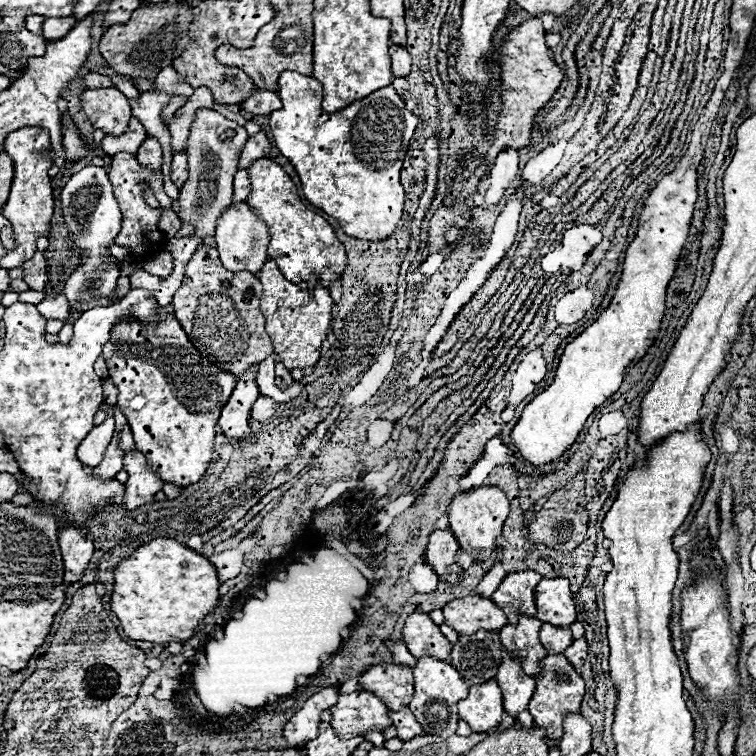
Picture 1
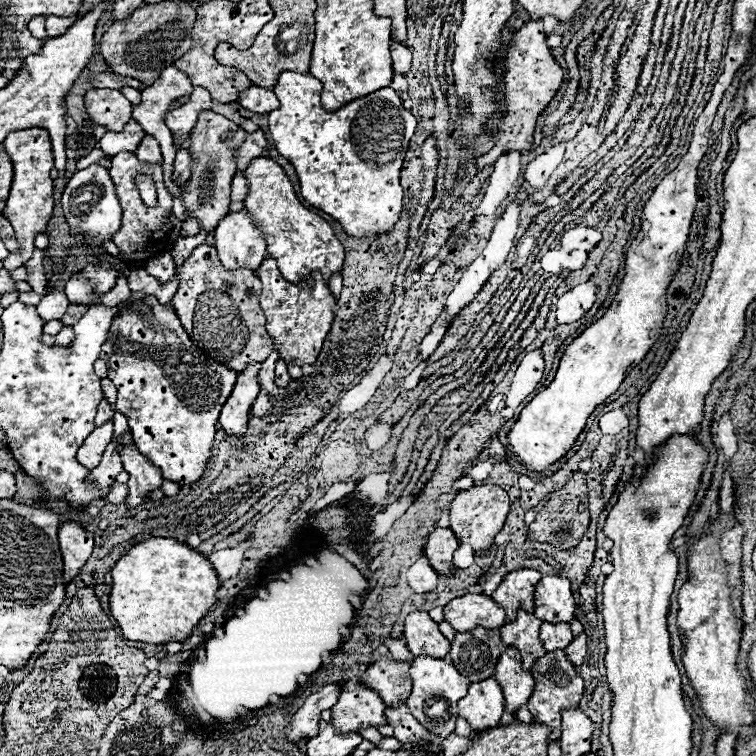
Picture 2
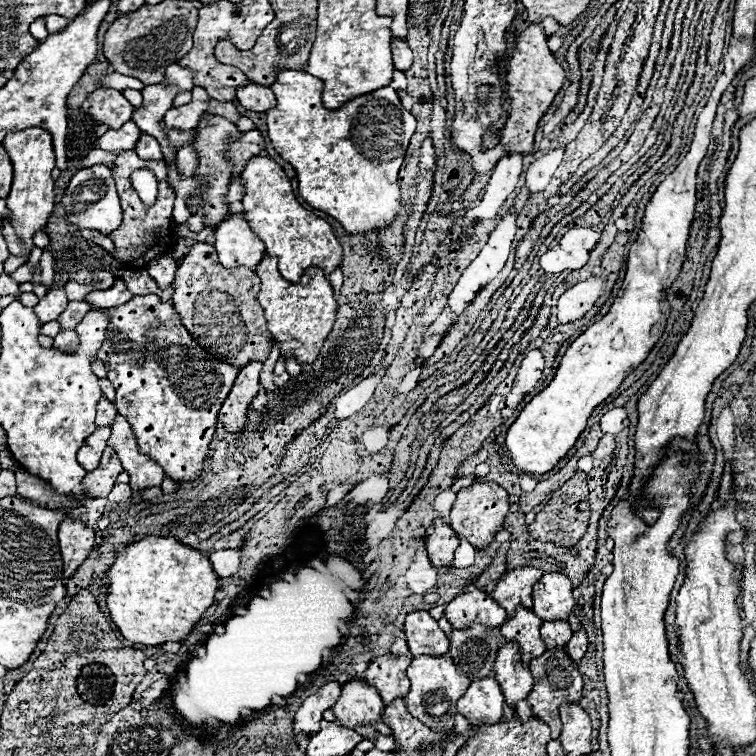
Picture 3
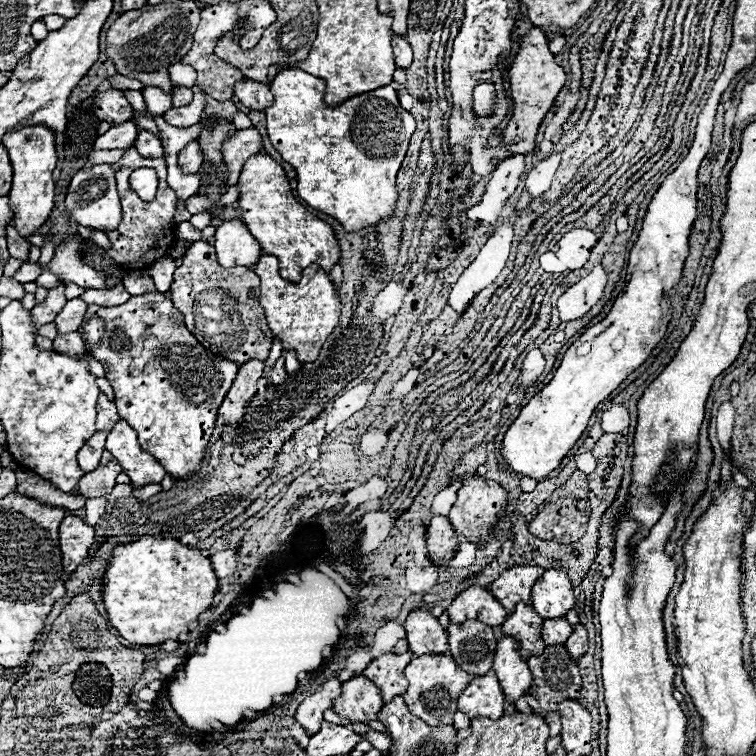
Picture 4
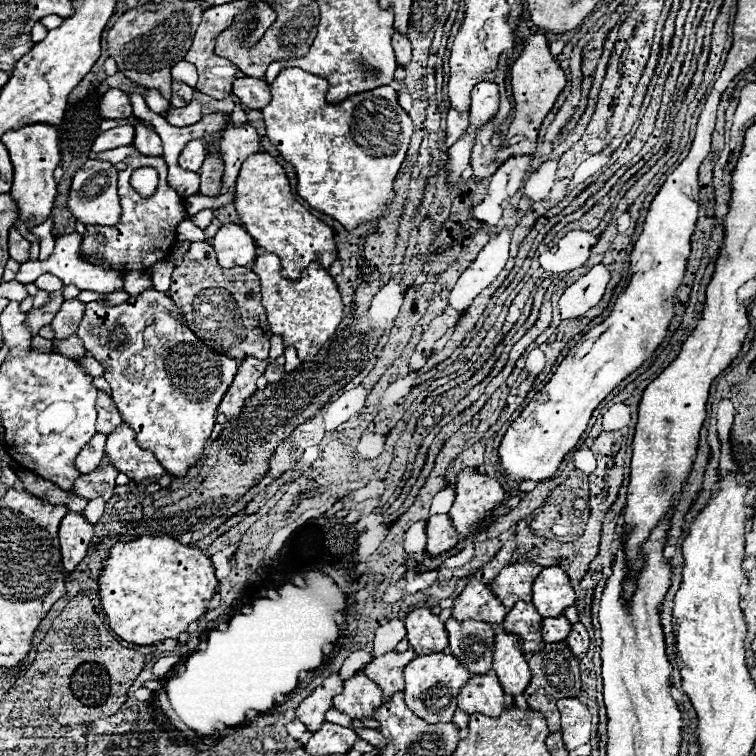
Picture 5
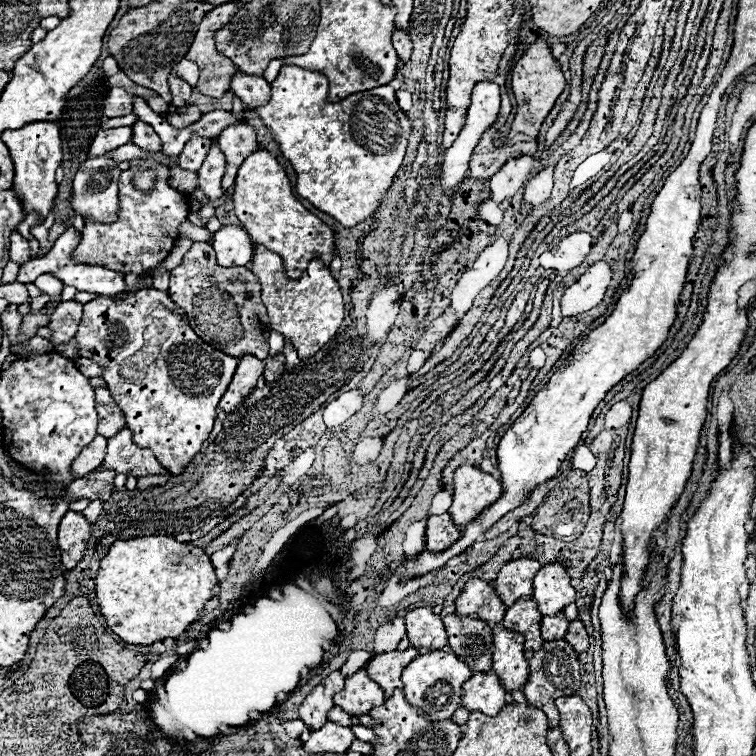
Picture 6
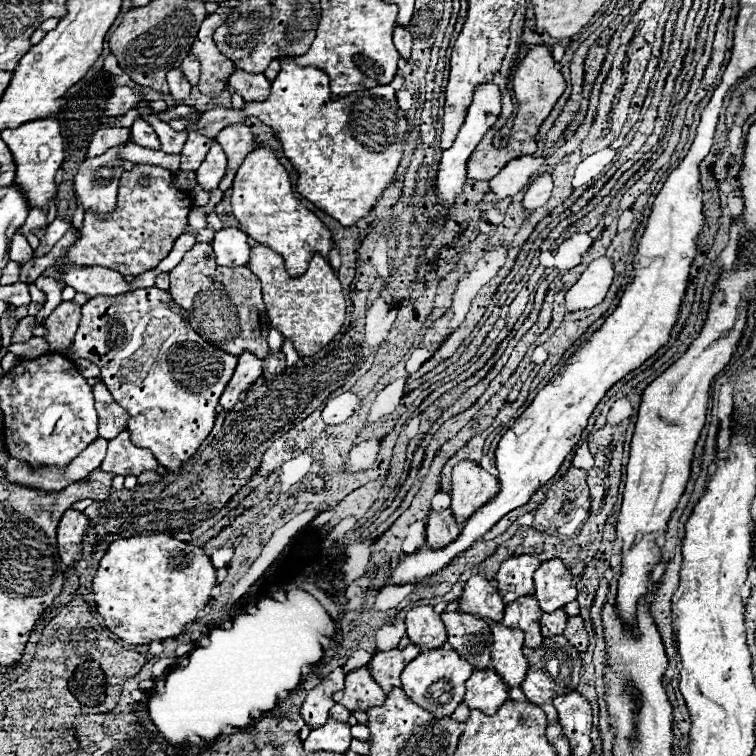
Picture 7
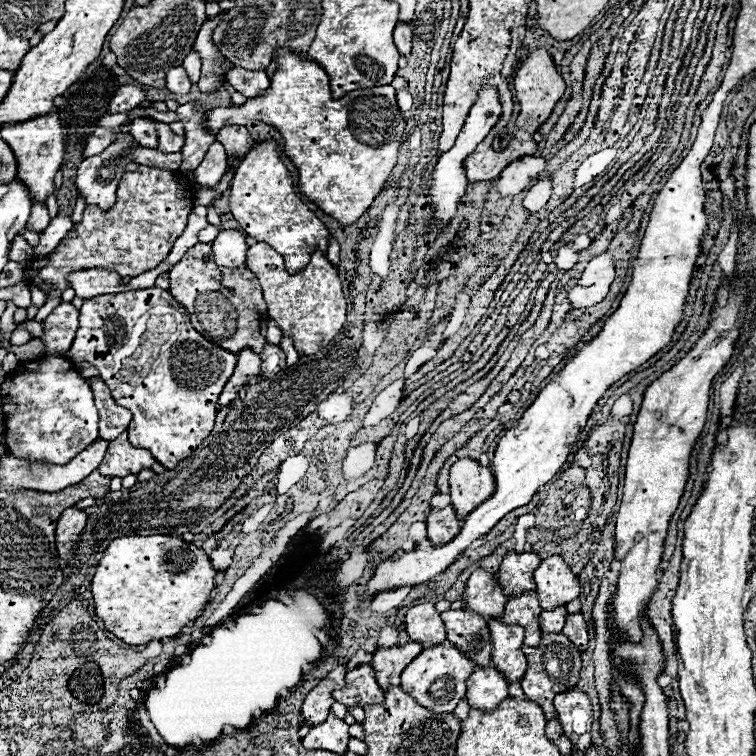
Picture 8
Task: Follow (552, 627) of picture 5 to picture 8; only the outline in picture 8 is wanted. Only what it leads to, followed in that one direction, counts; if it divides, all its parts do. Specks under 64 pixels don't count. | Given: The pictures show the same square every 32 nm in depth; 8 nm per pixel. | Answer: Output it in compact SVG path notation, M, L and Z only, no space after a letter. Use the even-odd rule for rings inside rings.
M558 606L554 608L554 612L542 612L540 614L540 628L542 628L542 634L548 634L548 632L562 632L564 624L566 624L566 608L564 606Z

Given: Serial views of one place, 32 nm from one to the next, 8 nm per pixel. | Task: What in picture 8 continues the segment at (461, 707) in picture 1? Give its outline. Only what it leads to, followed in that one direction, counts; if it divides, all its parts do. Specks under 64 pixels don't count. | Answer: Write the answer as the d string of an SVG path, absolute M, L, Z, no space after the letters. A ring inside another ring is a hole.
M476 668L466 680L466 700L470 708L492 712L508 698L508 682L496 668Z

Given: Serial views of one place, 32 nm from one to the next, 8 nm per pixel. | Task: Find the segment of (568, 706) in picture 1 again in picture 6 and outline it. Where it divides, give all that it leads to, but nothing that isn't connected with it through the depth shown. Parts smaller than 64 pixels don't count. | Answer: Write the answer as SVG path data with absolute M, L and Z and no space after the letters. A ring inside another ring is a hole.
M552 640L552 642L544 642L544 646L538 652L526 650L524 656L530 662L530 678L522 692L528 700L528 704L532 704L534 708L538 708L546 714L548 726L556 728L560 724L560 716L558 716L558 708L556 708L554 700L562 698L562 696L574 696L574 694L578 694L578 688L580 688L578 654L574 654L572 646L566 640Z

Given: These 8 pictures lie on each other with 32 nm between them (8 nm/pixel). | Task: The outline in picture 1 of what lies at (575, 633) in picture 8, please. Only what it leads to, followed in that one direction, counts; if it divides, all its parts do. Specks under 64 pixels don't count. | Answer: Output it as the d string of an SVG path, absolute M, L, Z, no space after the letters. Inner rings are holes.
M586 638L574 640L574 642L570 644L570 648L564 650L564 656L566 656L566 660L570 660L570 664L572 664L576 670L582 670L584 660L586 660Z

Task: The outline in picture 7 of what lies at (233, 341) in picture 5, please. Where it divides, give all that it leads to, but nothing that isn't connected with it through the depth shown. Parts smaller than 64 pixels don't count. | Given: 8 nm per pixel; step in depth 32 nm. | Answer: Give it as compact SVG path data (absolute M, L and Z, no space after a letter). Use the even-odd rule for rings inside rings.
M196 242L182 258L182 262L170 270L170 296L176 304L188 310L192 328L216 348L240 356L242 352L254 352L264 358L268 352L268 316L262 302L260 280L246 266L224 268L214 260L214 250L206 242ZM222 290L222 292L206 292Z

